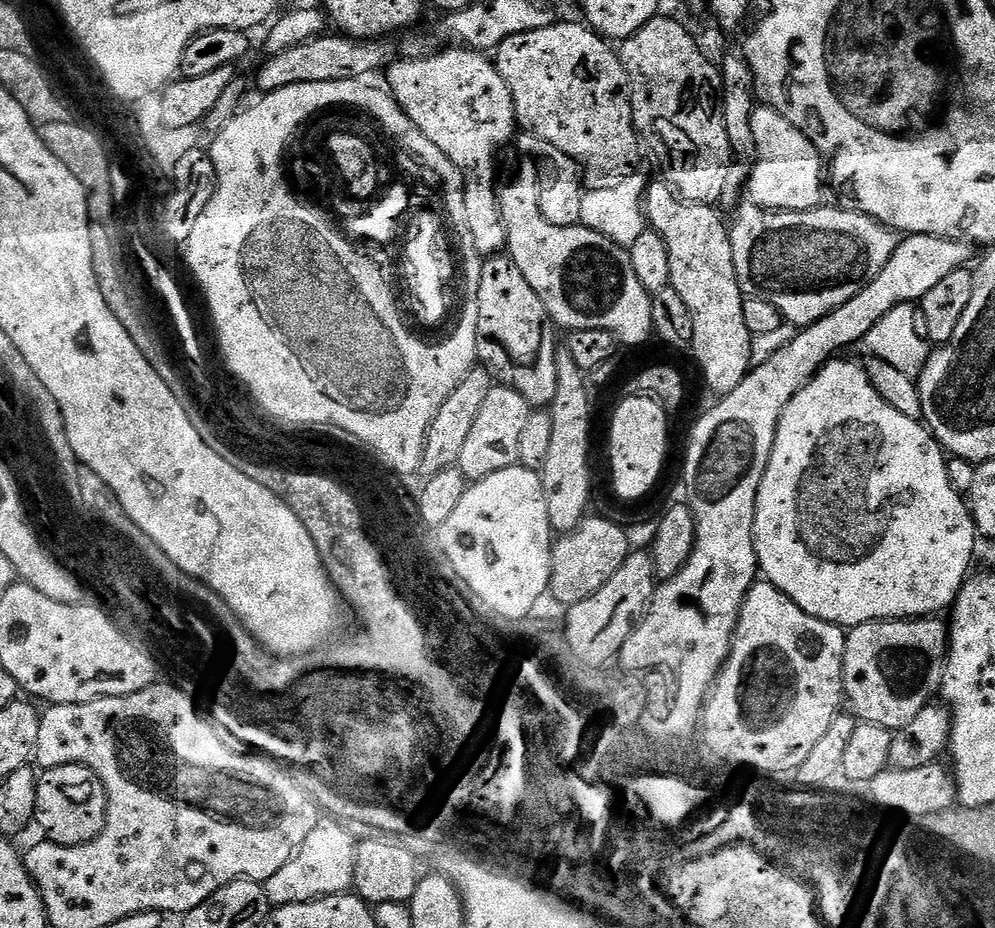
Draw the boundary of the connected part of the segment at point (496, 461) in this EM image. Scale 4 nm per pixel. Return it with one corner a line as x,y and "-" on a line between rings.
505,386
492,387
490,394
486,394
486,402
482,402
482,410
478,410
478,418
474,418
474,426
470,426
470,434
462,446
458,467
469,482
485,480
490,478
490,474
498,474
498,470
519,465
518,445
522,429
526,427
526,418
530,418
533,410
518,390

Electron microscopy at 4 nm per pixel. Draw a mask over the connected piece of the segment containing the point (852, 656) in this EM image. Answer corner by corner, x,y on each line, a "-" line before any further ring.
921,618
918,620
878,620
874,624
863,624
847,633
848,641
844,651
844,694
851,711
865,724
877,724
883,728
897,729
914,722
918,714
937,699
938,693
944,686
944,675
948,665
948,630
949,625
940,618

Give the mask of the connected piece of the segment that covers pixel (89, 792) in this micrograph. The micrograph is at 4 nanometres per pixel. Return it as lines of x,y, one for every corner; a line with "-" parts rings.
67,764
46,768
39,773
38,802
35,823
45,832
53,844
73,848
76,844
88,844
104,828
108,813
108,795
94,770
81,764

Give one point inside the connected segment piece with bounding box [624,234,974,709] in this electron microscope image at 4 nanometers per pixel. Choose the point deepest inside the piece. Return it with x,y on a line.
690,623

